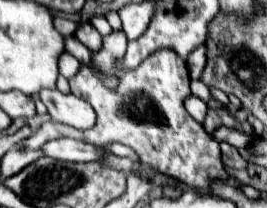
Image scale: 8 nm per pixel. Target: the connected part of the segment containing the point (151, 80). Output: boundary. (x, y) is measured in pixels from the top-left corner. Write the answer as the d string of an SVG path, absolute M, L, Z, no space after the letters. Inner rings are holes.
M114 31L112 35L104 37L102 49L92 55L94 63L104 73L116 75L120 79L120 85L116 91L108 91L100 83L98 75L92 73L88 67L82 67L80 73L70 79L71 92L84 101L88 101L92 109L96 111L96 125L92 129L80 131L80 129L60 125L60 123L44 123L30 139L22 141L20 147L40 149L44 143L52 139L60 139L60 137L80 139L80 141L86 141L98 147L106 147L114 141L120 141L132 147L144 165L150 165L154 171L164 173L166 177L174 177L186 187L210 189L212 179L228 179L228 173L220 159L218 143L184 109L184 99L190 95L190 77L188 77L186 63L174 51L160 49L156 55L150 55L140 67L126 71L118 65L118 61L124 59L124 45L126 45L126 35ZM138 97L150 99L154 113L156 113L152 119L150 115L138 117L132 111L134 99Z

